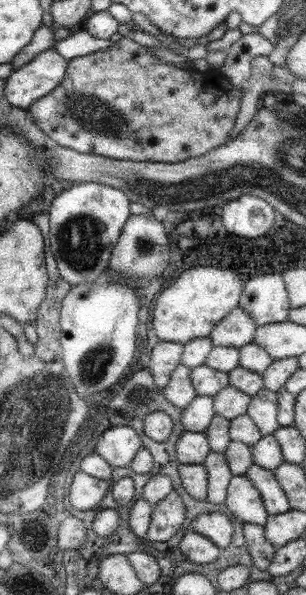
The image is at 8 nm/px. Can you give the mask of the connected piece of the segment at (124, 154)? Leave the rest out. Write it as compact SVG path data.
M122 36L104 50L69 60L63 81L50 94L35 100L27 110L35 123L48 134L52 145L114 160L177 163L206 155L229 141L241 95L219 69L210 67L198 71L193 67L173 67L153 55L148 48Z

